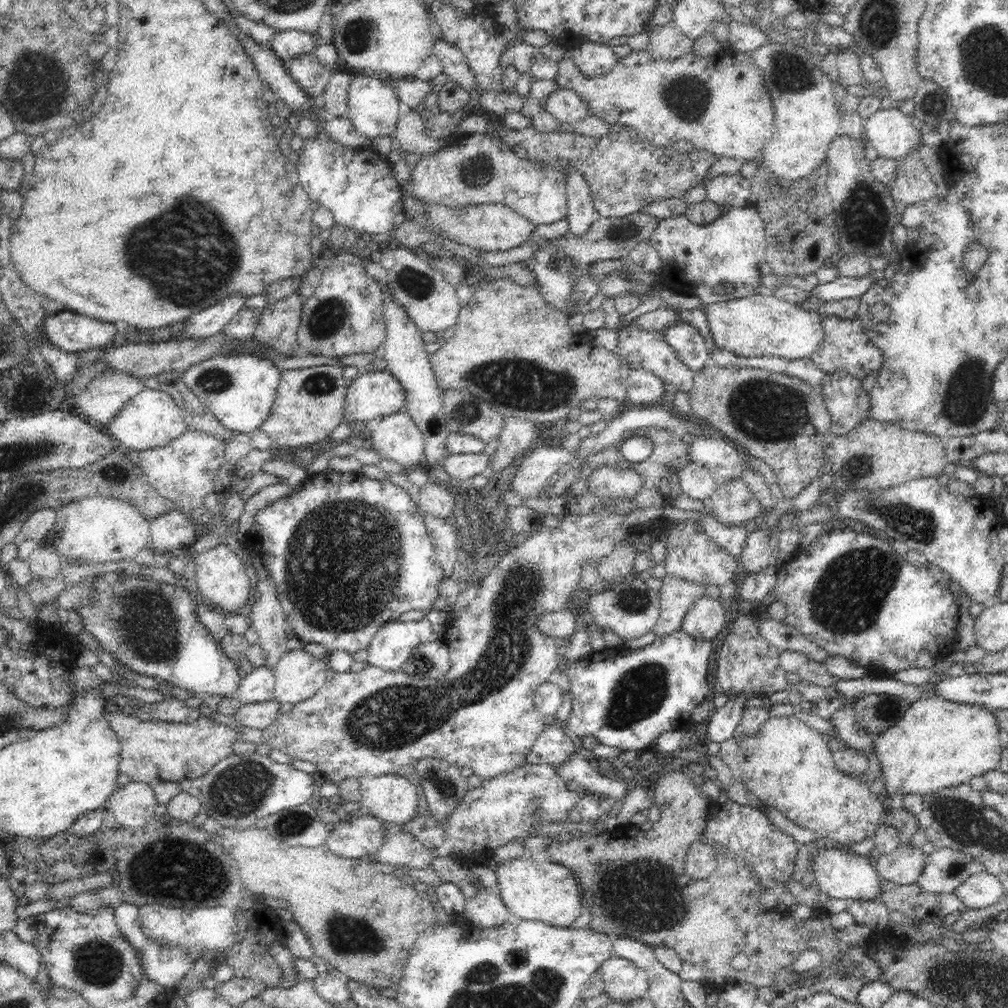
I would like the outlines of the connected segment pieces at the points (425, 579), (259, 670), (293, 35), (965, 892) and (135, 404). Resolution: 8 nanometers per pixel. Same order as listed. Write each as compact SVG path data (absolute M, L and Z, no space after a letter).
M326 470L310 475L299 484L299 487L295 488L291 495L279 498L276 502L261 508L253 516L243 539L248 545L248 549L255 551L260 556L267 572L272 576L272 583L276 586L276 593L282 605L287 627L294 631L297 638L300 638L306 644L311 642L322 644L329 654L344 650L353 656L360 650L368 650L370 641L372 637L376 636L378 630L381 630L390 622L399 621L401 614L411 610L420 610L426 613L433 610L433 606L438 599L438 585L444 580L445 576L440 563L436 560L432 537L430 537L430 533L424 525L423 517L418 514L418 507L416 507L413 494L413 492L405 491L388 479L370 479L361 471L342 473Z
M266 666L256 667L250 674L240 679L234 698L242 705L256 704L273 699L275 676Z
M296 30L282 31L274 33L274 36L268 42L268 46L285 63L292 58L296 58L296 56L310 53L313 48L318 46L316 44L318 36L317 33L308 34Z
M978 872L953 890L968 909L982 910L996 904L1005 894L1000 880L986 872Z
M144 389L132 398L122 410L104 427L114 438L120 449L134 449L137 451L163 447L176 440L188 428L182 409L174 398L159 390Z

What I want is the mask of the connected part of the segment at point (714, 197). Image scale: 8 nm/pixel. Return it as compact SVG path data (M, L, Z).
M740 173L705 180L703 185L706 200L729 207L746 207L752 190L750 180L743 178Z

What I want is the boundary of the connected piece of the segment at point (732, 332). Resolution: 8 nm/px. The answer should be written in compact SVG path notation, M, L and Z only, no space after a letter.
M754 294L715 302L705 308L705 313L717 348L742 356L810 359L824 334L823 312L810 312L772 295Z

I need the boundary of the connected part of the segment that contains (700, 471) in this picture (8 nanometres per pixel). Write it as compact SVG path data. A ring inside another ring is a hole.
M686 463L678 471L682 494L696 500L708 498L716 490L716 479L713 474L698 463Z

